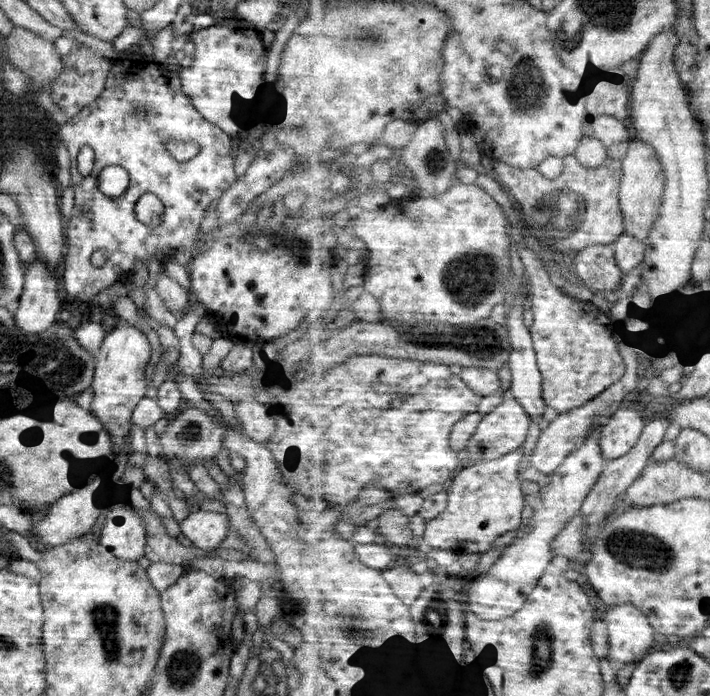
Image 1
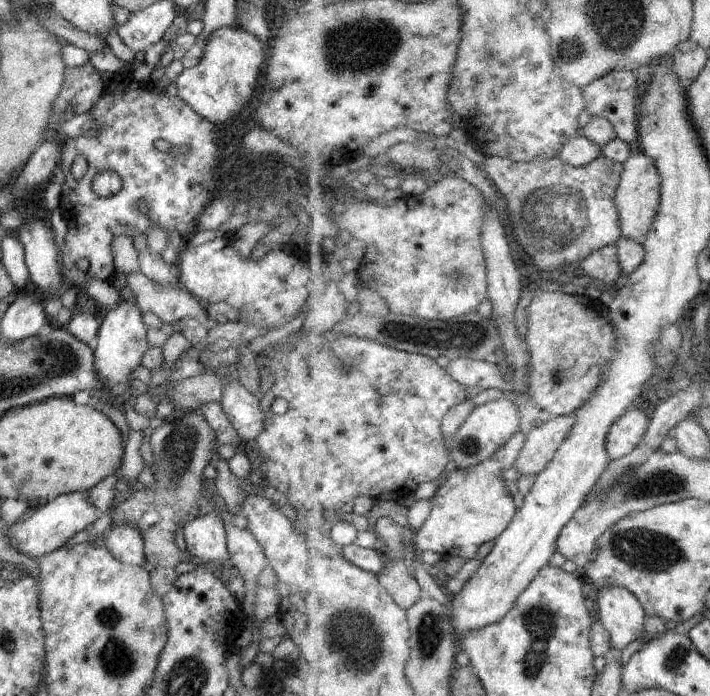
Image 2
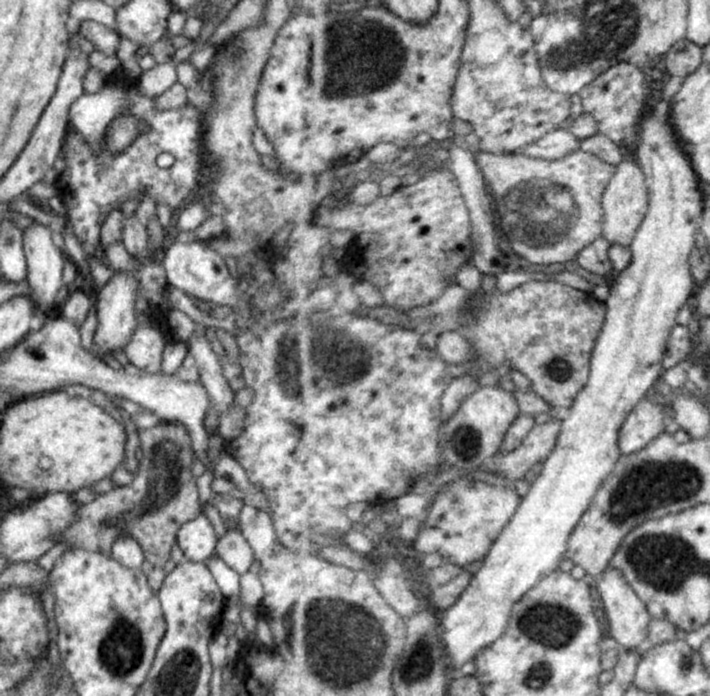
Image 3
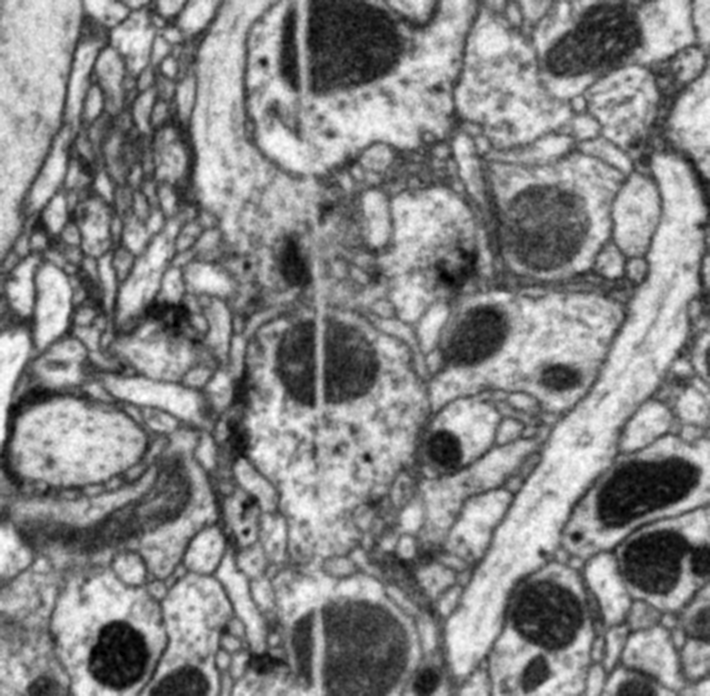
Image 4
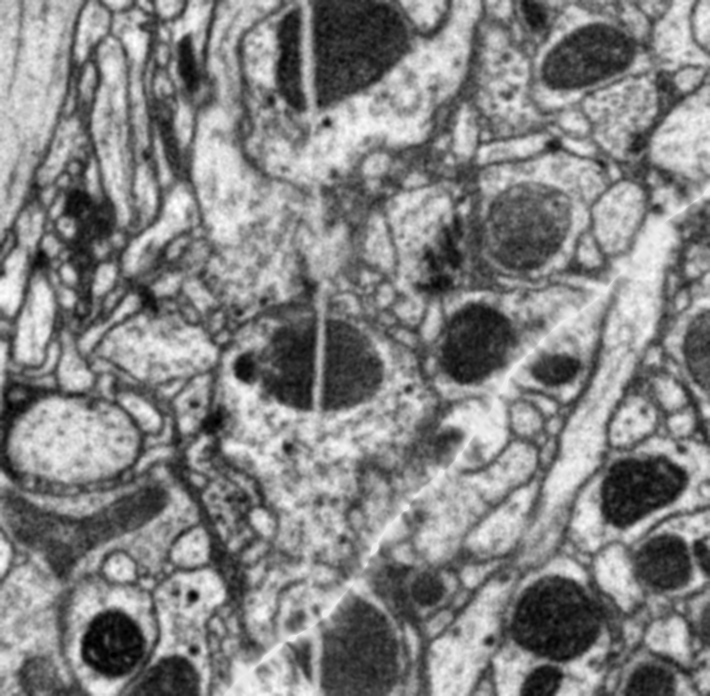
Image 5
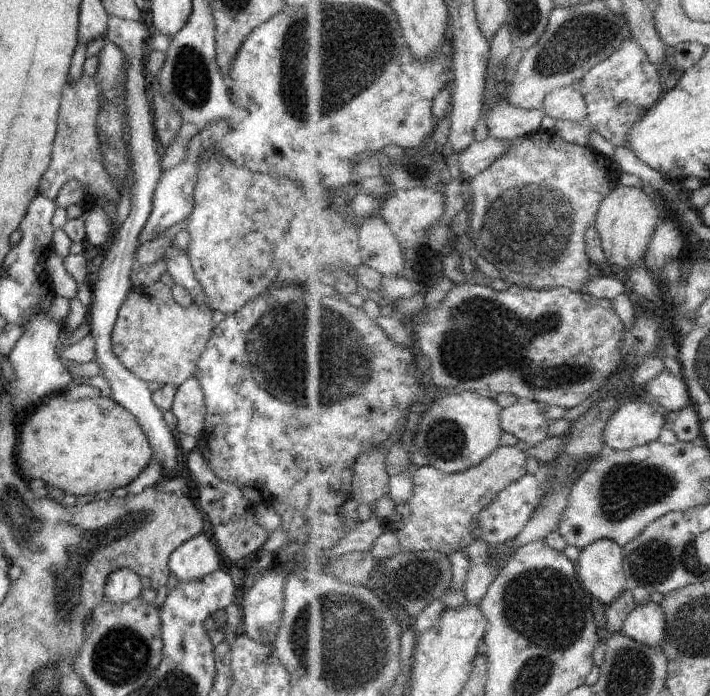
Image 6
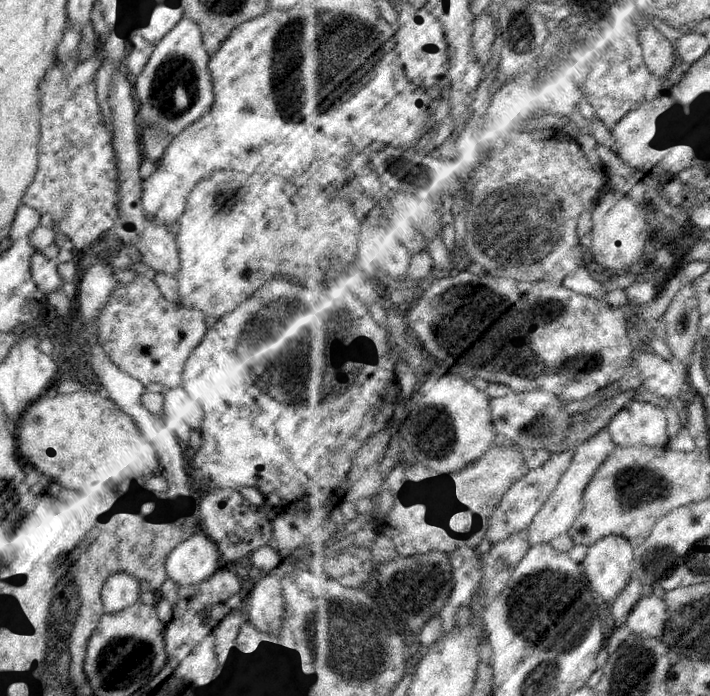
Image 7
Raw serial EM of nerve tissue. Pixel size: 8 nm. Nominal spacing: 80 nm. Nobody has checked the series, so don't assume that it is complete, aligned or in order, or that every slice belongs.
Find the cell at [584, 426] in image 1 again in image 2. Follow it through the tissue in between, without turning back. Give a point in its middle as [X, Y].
[542, 444]

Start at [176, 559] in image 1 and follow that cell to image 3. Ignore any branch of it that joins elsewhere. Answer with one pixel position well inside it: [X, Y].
[165, 495]

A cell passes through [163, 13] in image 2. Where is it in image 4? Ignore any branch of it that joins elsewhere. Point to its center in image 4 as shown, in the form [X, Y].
[134, 38]

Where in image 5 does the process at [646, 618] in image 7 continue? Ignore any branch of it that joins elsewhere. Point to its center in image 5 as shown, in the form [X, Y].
[671, 638]

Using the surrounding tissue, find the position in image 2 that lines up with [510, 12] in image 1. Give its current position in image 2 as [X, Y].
[511, 15]

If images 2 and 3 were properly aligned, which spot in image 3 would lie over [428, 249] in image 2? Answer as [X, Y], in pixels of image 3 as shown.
[421, 232]

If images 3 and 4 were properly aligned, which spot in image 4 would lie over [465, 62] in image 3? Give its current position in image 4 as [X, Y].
[467, 57]

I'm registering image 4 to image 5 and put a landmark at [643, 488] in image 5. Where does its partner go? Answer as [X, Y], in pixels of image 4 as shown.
[646, 487]

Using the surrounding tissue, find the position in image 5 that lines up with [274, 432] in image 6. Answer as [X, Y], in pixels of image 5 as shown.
[273, 432]

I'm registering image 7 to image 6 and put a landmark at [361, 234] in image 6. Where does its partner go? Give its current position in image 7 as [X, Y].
[357, 230]

